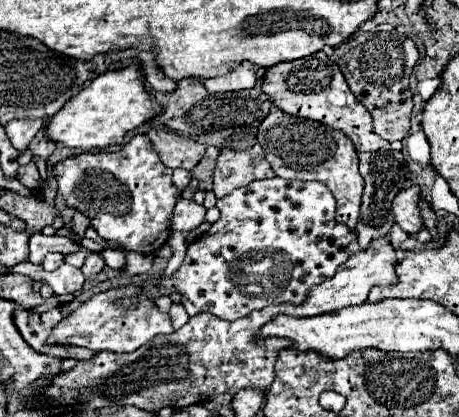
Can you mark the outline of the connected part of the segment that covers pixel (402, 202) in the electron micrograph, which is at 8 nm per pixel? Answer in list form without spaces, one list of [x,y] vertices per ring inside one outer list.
[[[411,186],[409,190],[401,190],[395,196],[395,200],[393,200],[393,216],[395,216],[395,222],[407,234],[417,234],[423,228],[419,200],[421,200],[419,186]]]

